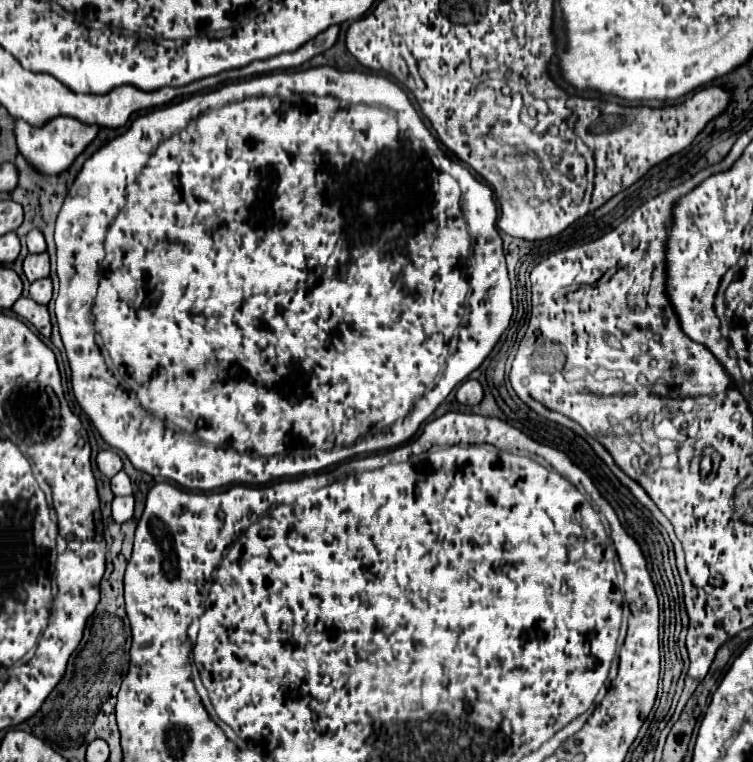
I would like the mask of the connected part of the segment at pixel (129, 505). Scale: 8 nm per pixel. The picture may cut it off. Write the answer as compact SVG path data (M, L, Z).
M114 497L112 519L116 523L126 523L134 515L134 497Z

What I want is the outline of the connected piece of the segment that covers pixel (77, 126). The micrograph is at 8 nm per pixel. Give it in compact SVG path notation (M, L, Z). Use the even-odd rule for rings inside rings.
M54 117L50 121L46 121L40 127L28 125L24 119L16 119L14 121L14 137L16 137L16 147L18 153L40 173L44 175L60 175L64 173L74 159L96 139L100 127L98 125L86 125L74 117Z

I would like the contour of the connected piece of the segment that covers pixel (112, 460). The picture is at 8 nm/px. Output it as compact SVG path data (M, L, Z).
M100 451L96 457L96 465L106 477L114 477L118 471L122 471L122 461L114 451Z

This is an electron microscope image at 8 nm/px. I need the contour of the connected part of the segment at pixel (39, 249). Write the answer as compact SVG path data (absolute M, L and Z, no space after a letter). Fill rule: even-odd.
M34 229L32 233L26 235L26 245L28 245L28 253L44 253L46 251L44 235L38 229Z

